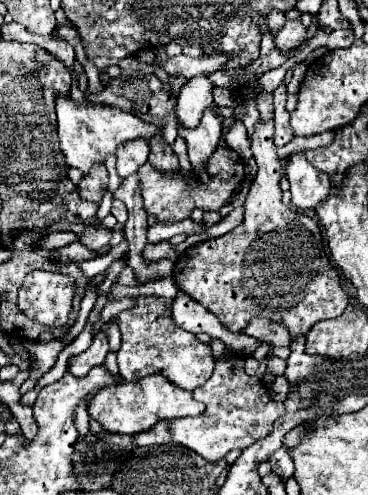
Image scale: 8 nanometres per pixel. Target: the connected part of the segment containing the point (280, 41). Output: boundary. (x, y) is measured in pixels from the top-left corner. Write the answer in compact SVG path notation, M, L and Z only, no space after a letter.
M286 20L284 28L274 38L274 44L278 50L286 52L286 50L300 46L304 42L304 38L306 38L306 26L300 20Z

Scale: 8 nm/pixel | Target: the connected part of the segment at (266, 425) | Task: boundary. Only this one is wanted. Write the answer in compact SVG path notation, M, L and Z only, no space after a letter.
M226 352L224 358L216 362L208 382L194 390L194 398L204 402L206 410L196 418L172 420L172 440L212 462L224 458L230 450L244 450L256 440L268 436L268 432L272 432L274 420L284 414L284 402L272 400L260 378L246 376L244 358L230 352Z

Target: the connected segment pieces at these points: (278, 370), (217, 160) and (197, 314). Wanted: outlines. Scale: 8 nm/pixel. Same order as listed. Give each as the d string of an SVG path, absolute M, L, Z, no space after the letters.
M268 352L266 356L266 364L268 364L268 372L274 374L274 376L282 376L284 374L284 368L286 368L286 360L278 358L278 356L270 356L272 352Z
M222 140L216 156L212 156L212 160L208 162L208 170L216 174L216 180L210 180L208 184L200 184L198 188L190 188L184 182L182 172L176 172L176 176L160 176L156 168L152 168L150 164L144 164L138 170L138 178L140 178L140 190L142 190L146 214L154 216L158 222L178 222L178 220L190 218L190 212L194 208L220 210L220 206L232 196L232 192L244 180L244 160L236 152L232 152Z
M178 292L172 298L170 312L172 312L172 320L180 328L184 328L184 330L188 330L192 334L206 332L210 338L222 340L228 350L237 350L239 347L243 347L244 355L250 356L260 346L260 342L255 338L250 338L250 336L246 336L242 332L240 334L230 332L226 326L222 326L222 322L212 312L202 308L196 300L192 300L184 292Z

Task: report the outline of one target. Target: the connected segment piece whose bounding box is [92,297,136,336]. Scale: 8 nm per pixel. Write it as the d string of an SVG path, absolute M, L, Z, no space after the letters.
M127 297L118 301L108 301L101 312L100 319L94 324L92 331L93 336L96 334L96 332L100 331L100 328L102 328L104 323L109 322L110 319L120 314L120 312L132 308L134 304L136 304L135 297Z

